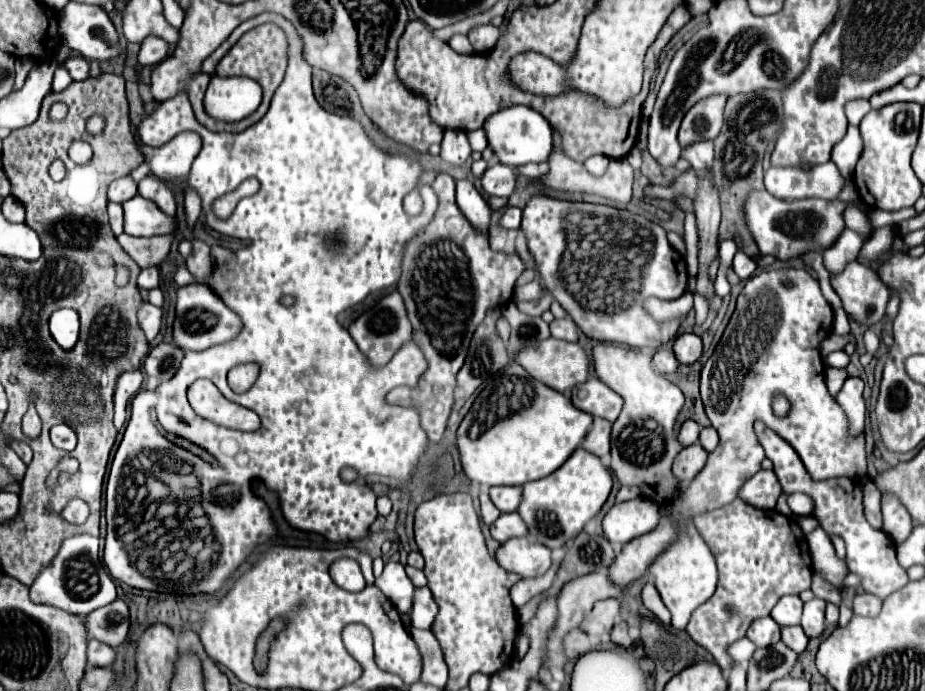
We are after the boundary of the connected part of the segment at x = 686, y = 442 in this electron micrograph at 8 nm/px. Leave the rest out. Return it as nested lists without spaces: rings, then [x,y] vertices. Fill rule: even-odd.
[[[686,420],[680,428],[678,440],[680,440],[682,446],[692,446],[692,444],[698,442],[698,436],[700,436],[700,426],[694,420]]]

